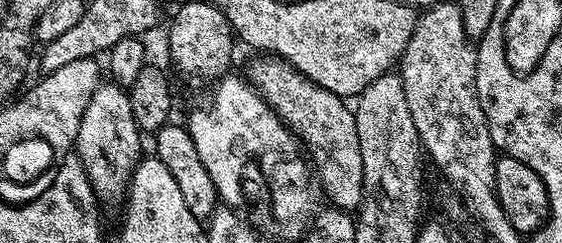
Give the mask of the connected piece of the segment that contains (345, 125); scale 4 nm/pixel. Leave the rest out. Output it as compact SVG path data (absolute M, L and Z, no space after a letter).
M255 55L247 65L245 76L251 86L287 128L299 138L309 158L318 184L332 206L344 211L358 210L363 201L363 168L361 139L357 139L355 114L352 106L333 91L325 91L313 79L301 75L288 61L270 55Z

